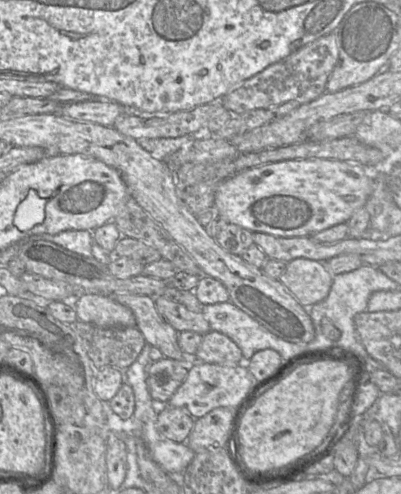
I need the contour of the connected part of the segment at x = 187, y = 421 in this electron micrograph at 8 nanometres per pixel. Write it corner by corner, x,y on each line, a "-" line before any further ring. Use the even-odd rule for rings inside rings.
167,404
158,415
157,428
164,437
184,443
194,428
195,420
187,410

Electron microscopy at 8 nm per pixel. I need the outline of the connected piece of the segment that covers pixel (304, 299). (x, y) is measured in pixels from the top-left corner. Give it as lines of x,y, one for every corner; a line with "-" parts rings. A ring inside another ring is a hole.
306,258
289,263
279,281
305,307
325,300
332,286
333,275
324,264

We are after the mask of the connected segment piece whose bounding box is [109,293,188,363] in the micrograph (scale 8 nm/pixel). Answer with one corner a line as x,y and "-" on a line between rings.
129,293
109,295
128,307
136,319
136,327
143,334
146,343
158,348
166,358
188,363
188,358
179,347
178,334
157,311
155,297

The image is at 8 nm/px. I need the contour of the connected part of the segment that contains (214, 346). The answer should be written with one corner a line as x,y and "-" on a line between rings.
213,330
203,335
195,360
222,366
244,363
242,351
237,344
228,336

